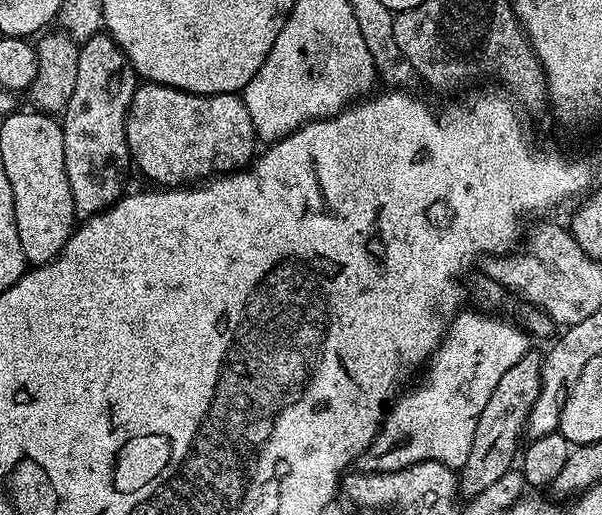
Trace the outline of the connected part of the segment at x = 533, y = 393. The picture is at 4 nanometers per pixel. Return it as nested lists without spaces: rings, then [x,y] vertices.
[[[529,352],[524,354],[522,360],[518,360],[518,364],[514,364],[514,368],[508,369],[502,375],[502,380],[498,380],[490,400],[486,400],[486,408],[482,408],[482,416],[478,416],[478,428],[474,428],[474,440],[470,444],[470,456],[466,456],[466,464],[459,467],[458,470],[460,479],[459,493],[461,495],[466,494],[467,496],[465,497],[468,498],[475,497],[478,492],[483,492],[486,488],[490,488],[490,484],[494,484],[497,480],[502,480],[502,476],[506,476],[506,472],[513,469],[518,458],[518,451],[522,446],[520,437],[523,439],[526,434],[530,408],[534,408],[534,400],[538,400],[538,388],[540,387],[540,377],[542,376],[541,361],[542,358],[539,353]]]

